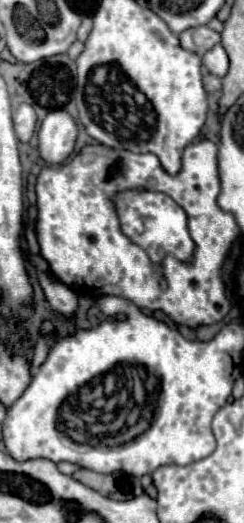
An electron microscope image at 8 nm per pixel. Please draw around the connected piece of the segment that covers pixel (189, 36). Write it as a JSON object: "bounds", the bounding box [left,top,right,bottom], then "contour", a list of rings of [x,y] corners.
{"bounds":[179,25,221,55],"contour":[[[201,25],[201,27],[191,27],[191,29],[183,31],[179,35],[179,41],[181,41],[181,47],[185,47],[197,55],[205,55],[213,45],[217,45],[221,41],[221,37],[211,27]]]}

